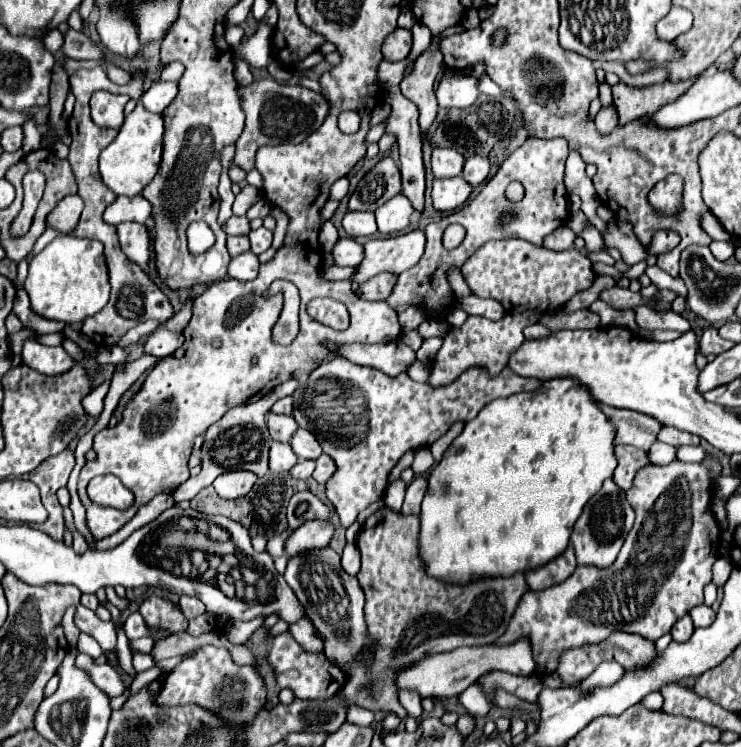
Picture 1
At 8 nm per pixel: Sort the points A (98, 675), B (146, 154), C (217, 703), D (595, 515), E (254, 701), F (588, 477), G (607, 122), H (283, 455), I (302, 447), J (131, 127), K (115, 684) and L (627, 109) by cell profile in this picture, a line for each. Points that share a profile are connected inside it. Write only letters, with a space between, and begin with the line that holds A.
A K
B J
C E
D
F
G
H
I
L

